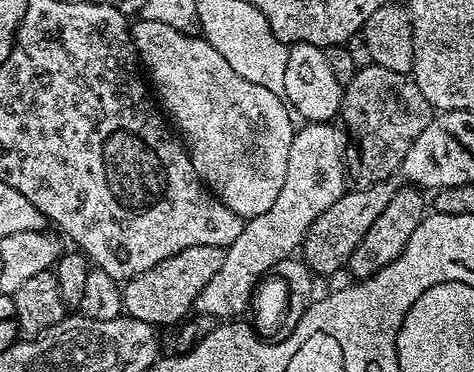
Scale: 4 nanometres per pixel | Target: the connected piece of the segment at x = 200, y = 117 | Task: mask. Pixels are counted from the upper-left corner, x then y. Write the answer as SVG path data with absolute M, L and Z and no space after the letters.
M140 17L135 21L130 23L131 39L135 41L135 50L149 79L150 89L187 147L199 179L221 200L221 204L225 204L225 208L237 212L241 219L256 218L261 216L261 212L269 212L269 208L273 208L273 200L277 200L277 192L281 192L281 184L285 184L289 148L297 129L296 123L291 123L293 114L286 101L260 84L239 76L204 37L169 28L169 24L161 24L157 20Z

